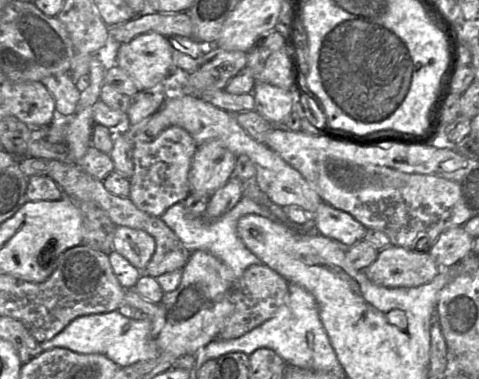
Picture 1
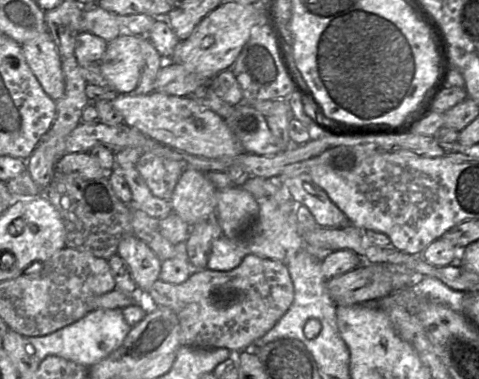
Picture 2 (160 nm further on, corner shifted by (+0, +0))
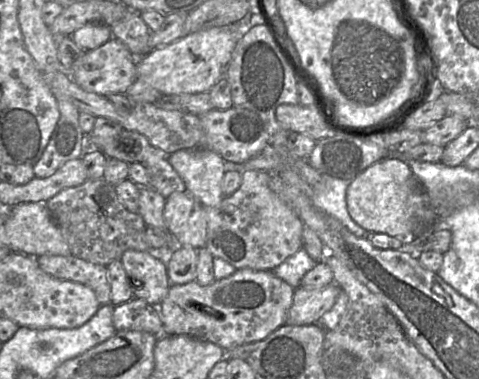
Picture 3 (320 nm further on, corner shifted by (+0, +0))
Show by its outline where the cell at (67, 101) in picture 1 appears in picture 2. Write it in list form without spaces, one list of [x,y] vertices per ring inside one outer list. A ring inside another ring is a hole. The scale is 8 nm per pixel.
[[[43,32],[21,47],[27,64],[45,93],[54,101],[61,99],[65,83],[60,56],[50,33]]]

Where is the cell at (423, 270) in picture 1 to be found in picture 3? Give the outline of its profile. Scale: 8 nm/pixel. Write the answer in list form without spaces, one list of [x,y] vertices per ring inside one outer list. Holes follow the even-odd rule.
[[[336,283],[321,289],[296,288],[286,324],[302,326],[318,322],[333,307],[340,292]]]

